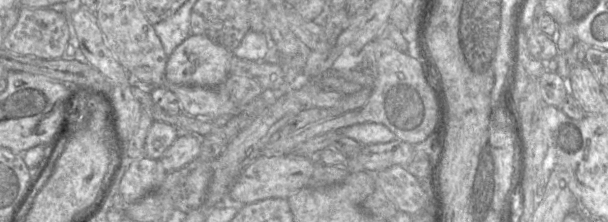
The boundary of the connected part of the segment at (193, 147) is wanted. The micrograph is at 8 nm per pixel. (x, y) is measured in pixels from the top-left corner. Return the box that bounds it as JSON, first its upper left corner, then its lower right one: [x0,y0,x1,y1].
[159,133,201,173]

